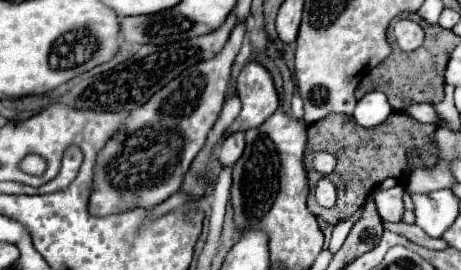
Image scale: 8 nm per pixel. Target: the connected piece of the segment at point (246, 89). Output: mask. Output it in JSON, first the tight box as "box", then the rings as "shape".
{"box":[220,61,280,143],"shape":[[[250,61],[242,67],[236,81],[236,91],[244,95],[242,111],[236,117],[236,121],[224,131],[220,143],[224,141],[224,137],[228,137],[228,133],[254,129],[256,125],[266,121],[280,105],[278,93],[272,81],[272,73],[258,61]]]}

